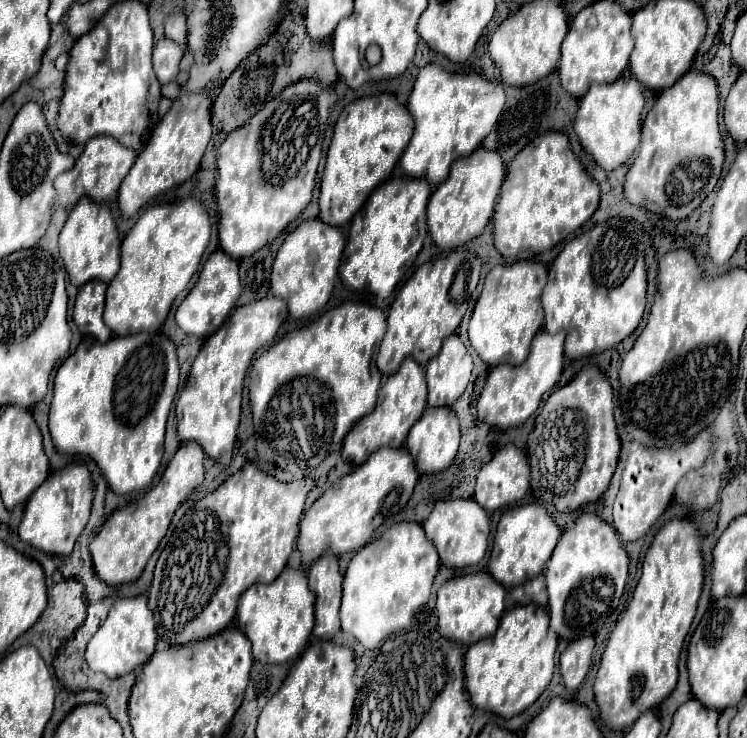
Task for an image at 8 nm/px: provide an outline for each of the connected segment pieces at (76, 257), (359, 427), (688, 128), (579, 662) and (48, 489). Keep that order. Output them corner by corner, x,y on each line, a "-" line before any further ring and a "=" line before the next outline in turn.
80,199
70,211
60,233
60,255
66,263
70,281
80,287
92,279
108,283
120,269
120,235
108,205
92,203
92,199
=
404,359
400,369
388,377
388,381
382,385
380,395
378,395
378,405
376,409
360,419
352,431
344,437
342,445
342,457
350,461
352,465
360,465
372,455
372,451
380,447
402,447
406,441
406,435
410,427
420,419
422,411
426,409
426,377
424,369
414,361
414,359
=
688,71
672,87
664,89
642,123
642,139
632,167
628,169
624,193
630,203
672,221
686,219
704,197
718,185
724,167
724,143
718,129
718,85
708,73
=
580,637
572,641
560,655
560,673
568,691
576,691
584,681
592,661
594,637
=
70,463
60,471
54,471
28,499
22,523
18,527
20,539
34,545
40,551
54,555
70,555
76,539
84,531
94,497
94,485
86,463

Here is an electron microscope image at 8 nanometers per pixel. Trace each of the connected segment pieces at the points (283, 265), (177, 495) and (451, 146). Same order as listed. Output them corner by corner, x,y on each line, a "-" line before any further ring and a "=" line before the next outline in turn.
318,217
300,223
296,231
292,231
284,239
272,265
270,291
272,295
286,299
288,311
294,319
302,317
306,319
324,309
334,289
334,279
338,275
338,265
344,247
346,247
346,237
342,235
342,231
338,227
326,225
=
184,441
170,459
162,479
140,501
116,509
90,543
90,553
98,577
108,585
132,583
144,571
150,555
166,535
178,505
204,481
204,449
196,441
=
436,63
420,69
414,83
408,111
414,117
414,135
400,159
400,167
408,177
424,177
430,183
444,183
450,165
458,157
470,155
480,147
482,139
494,127
504,107
504,89
482,75
452,75

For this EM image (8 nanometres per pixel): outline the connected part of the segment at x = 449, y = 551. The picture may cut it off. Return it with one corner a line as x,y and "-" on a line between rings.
450,499
450,501
438,501
428,515
428,519
422,523
426,537
436,545
442,565
446,567
470,567
478,565
478,561
484,557
488,549
488,535
490,535
490,519
486,511
474,501
474,499

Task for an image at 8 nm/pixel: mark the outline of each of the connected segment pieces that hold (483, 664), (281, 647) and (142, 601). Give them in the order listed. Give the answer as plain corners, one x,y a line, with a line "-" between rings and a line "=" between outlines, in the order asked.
528,603
506,611
496,635
470,645
464,657
466,691
472,705
504,719
522,713
552,681
556,645
558,635
550,629
546,607
=
286,567
270,585
254,583
248,587
238,603
238,627
252,643
254,659
262,663
286,663
298,659
310,643
314,627
314,603
304,569
=
138,595
138,597
128,597
128,599
118,599
104,625
96,631
96,635
90,639
86,647
86,663
92,671
100,671
106,677
120,677
126,675
140,665
144,665
156,647
156,627
154,627
154,615
148,607
148,597

